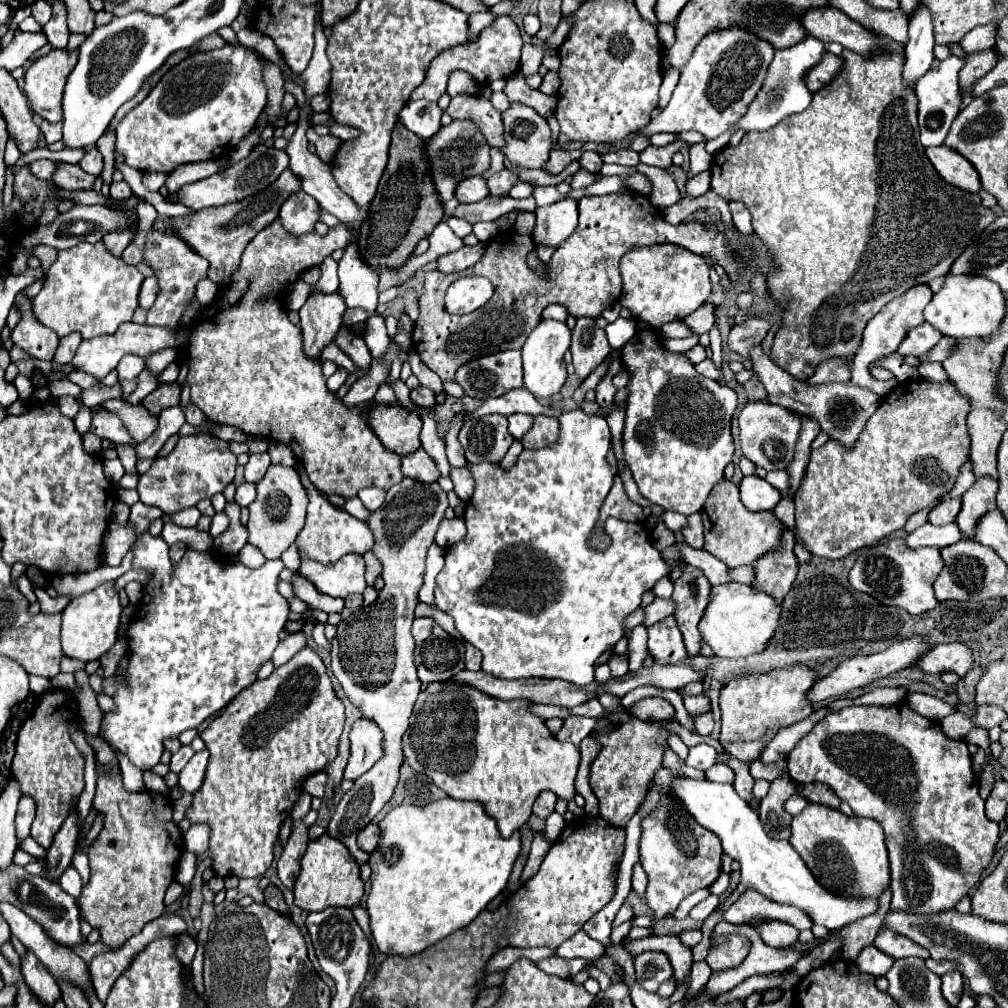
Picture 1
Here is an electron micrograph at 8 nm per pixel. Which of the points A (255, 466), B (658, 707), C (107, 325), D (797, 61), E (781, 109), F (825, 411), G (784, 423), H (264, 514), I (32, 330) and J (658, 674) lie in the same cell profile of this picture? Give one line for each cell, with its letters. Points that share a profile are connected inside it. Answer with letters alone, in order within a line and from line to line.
A
B
C
D E
F
G
H
I
J

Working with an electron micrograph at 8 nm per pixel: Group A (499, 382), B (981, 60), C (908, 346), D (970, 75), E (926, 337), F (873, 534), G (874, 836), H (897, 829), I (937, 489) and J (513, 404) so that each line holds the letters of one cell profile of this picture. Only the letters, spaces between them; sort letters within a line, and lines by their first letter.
A
B D
C E
F I
G
H
J

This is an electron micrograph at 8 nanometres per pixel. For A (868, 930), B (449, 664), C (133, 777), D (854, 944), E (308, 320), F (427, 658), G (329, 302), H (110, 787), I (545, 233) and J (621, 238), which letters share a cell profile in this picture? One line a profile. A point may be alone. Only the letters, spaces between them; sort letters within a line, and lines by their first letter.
A D
B F
C
E G
H
I
J

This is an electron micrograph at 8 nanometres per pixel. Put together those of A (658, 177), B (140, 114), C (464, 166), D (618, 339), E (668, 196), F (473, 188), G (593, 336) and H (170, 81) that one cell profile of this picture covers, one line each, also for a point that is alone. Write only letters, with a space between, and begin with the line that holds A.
A E
B H
C
D
F
G

